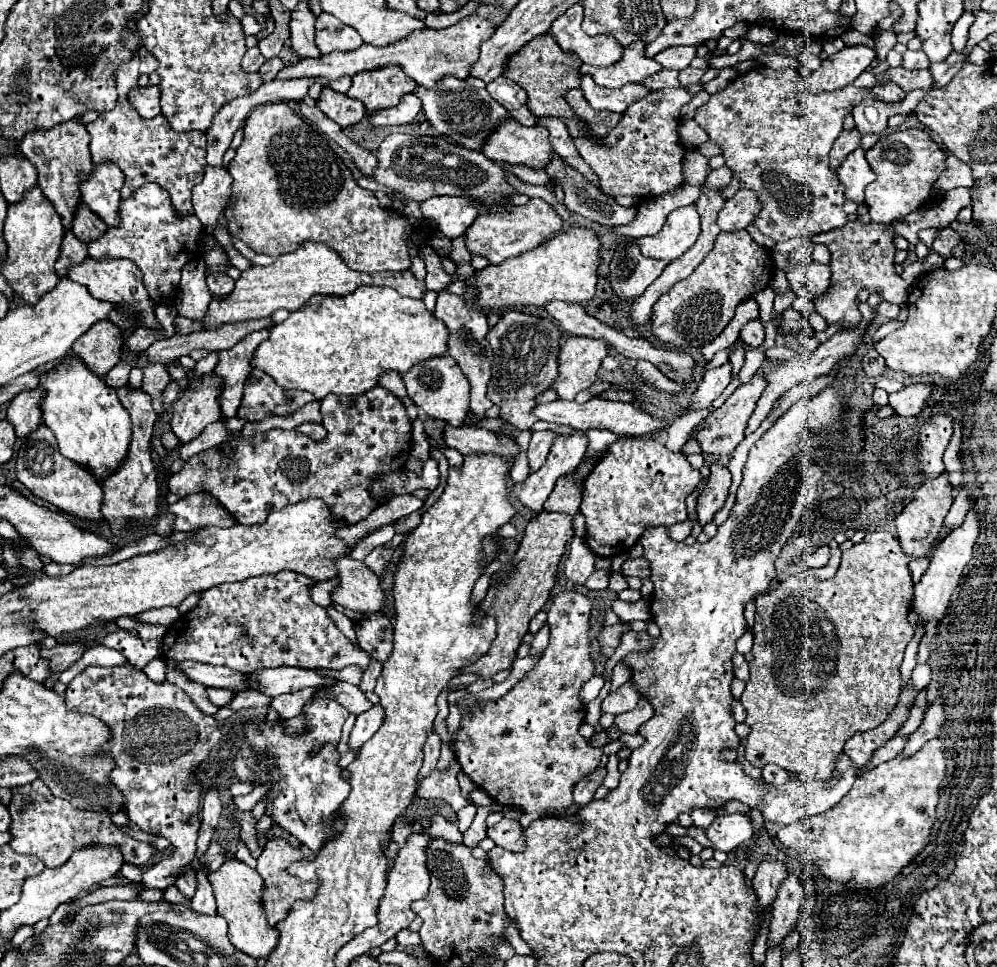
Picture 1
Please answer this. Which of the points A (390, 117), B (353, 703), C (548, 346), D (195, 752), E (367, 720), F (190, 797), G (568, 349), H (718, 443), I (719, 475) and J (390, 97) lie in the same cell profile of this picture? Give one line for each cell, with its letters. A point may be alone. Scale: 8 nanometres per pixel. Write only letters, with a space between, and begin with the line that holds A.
A
B
C
D F
E
G
H
I
J

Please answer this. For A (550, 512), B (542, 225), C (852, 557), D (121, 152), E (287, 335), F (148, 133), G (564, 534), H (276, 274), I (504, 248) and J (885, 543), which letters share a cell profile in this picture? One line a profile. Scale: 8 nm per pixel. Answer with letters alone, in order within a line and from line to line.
A G
B I
C J
D F
E
H

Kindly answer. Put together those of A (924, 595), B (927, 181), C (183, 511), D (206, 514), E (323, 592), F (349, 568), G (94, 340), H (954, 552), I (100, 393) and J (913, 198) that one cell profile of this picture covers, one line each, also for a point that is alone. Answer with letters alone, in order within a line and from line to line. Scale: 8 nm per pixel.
A H
B J
C D
E
F
G
I

